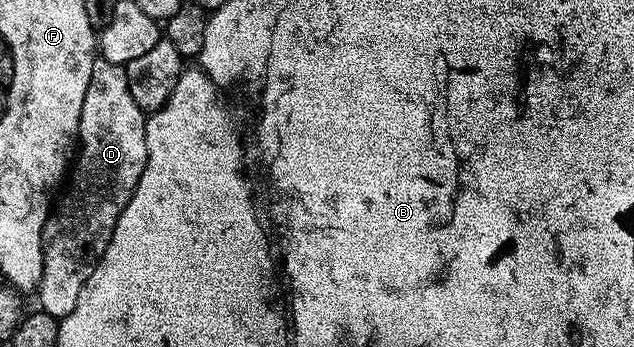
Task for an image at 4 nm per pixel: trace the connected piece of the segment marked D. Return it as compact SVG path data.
M98 62L91 73L87 93L83 97L83 113L79 117L77 130L79 150L71 167L73 184L60 192L55 206L50 210L49 219L45 222L41 238L42 273L40 281L37 282L35 298L41 302L38 303L40 310L46 311L52 319L65 319L67 313L75 309L87 277L91 277L95 265L103 257L115 233L115 225L123 209L131 201L139 185L139 177L143 177L143 169L147 165L146 118L146 112L141 110L135 97L131 97L124 66L119 63Z

